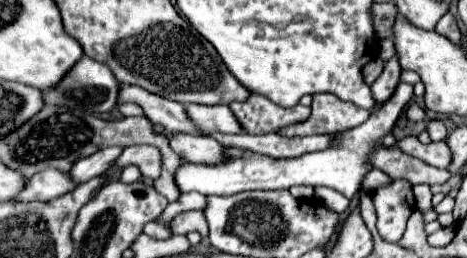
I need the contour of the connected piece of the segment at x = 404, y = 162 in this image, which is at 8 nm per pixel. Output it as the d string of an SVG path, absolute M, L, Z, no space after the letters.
M381 147L377 151L371 151L367 161L371 167L387 173L391 179L407 179L413 185L417 183L437 185L437 183L445 183L451 177L447 169L429 167L423 161L401 153L399 149Z

